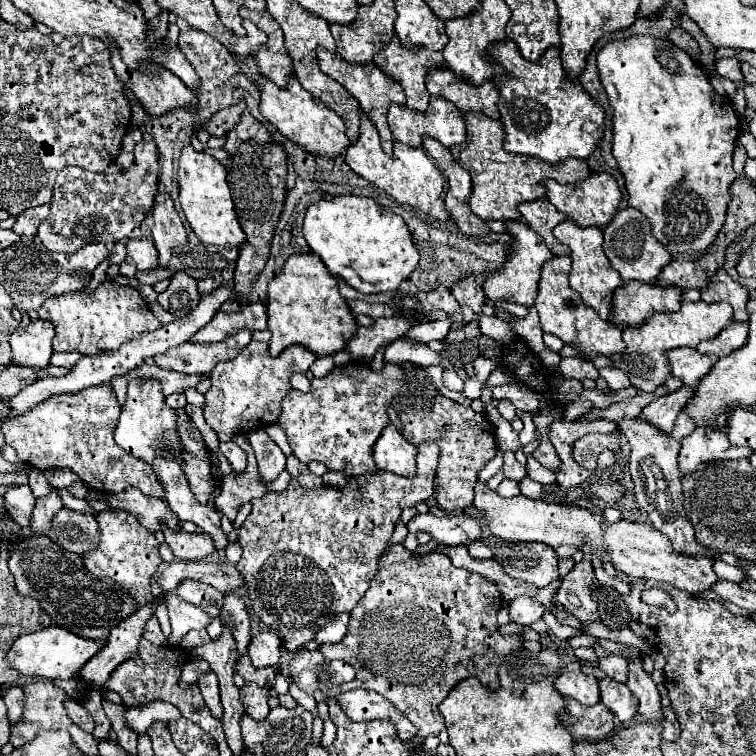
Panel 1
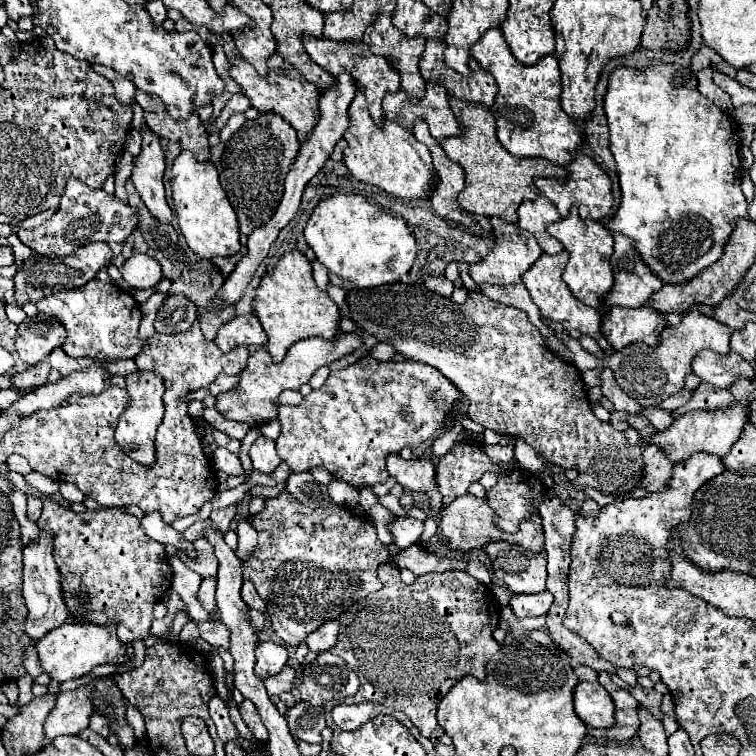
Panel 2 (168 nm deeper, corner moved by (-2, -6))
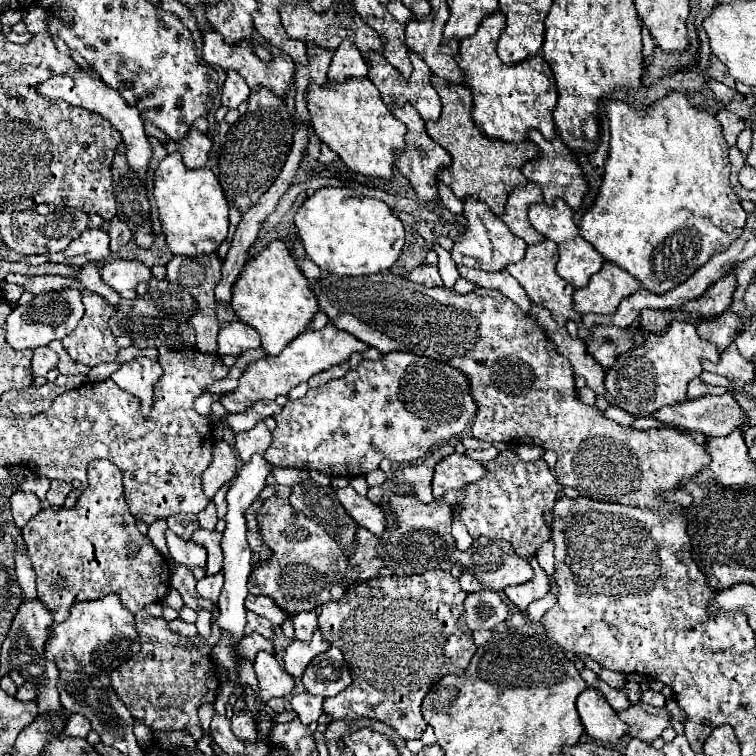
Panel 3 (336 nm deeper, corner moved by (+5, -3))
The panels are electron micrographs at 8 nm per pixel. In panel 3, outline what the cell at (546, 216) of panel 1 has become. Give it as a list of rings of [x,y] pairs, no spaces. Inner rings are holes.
[[[528,183],[526,187],[522,189],[514,189],[508,197],[508,203],[506,203],[506,213],[502,215],[504,223],[508,225],[508,229],[522,237],[528,245],[532,243],[538,243],[542,241],[544,237],[538,235],[530,221],[528,221],[528,207],[534,205],[534,203],[542,203],[544,197],[542,197],[542,189],[536,185],[536,183]]]

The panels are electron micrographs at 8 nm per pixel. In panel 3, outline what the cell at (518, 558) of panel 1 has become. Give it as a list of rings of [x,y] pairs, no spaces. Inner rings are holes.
[[[488,537],[474,539],[474,543],[466,551],[456,549],[452,553],[452,561],[462,563],[466,567],[466,571],[470,571],[484,587],[488,587],[492,591],[502,591],[508,585],[522,585],[534,577],[534,571],[532,571],[528,559],[518,557],[516,551],[512,549],[512,545],[508,545],[508,541],[492,541]]]

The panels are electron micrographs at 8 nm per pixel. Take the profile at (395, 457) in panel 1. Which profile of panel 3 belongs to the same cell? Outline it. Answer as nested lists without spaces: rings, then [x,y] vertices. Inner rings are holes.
[[[446,443],[432,451],[424,462],[402,466],[393,473],[392,492],[396,495],[416,495],[420,501],[432,501],[432,475],[434,465],[448,453],[454,451],[454,445]]]

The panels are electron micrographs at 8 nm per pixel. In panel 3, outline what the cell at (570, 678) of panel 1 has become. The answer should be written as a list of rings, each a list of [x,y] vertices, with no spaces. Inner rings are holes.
[[[586,687],[576,701],[582,725],[594,741],[602,743],[618,743],[622,735],[626,735],[626,725],[618,719],[616,711],[608,705],[604,695],[594,689]]]

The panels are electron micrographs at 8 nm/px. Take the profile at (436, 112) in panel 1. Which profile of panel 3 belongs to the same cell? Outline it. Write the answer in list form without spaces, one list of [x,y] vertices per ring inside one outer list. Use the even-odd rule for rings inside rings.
[[[410,53],[410,59],[412,59],[412,63],[414,63],[414,71],[412,71],[412,75],[410,75],[408,81],[406,81],[404,77],[400,77],[400,75],[396,73],[396,69],[394,69],[384,57],[372,57],[372,61],[368,61],[368,63],[370,63],[370,73],[368,73],[368,77],[370,77],[372,83],[378,87],[380,97],[382,97],[382,101],[386,103],[388,109],[396,109],[396,107],[402,107],[404,103],[410,103],[410,105],[416,107],[416,111],[420,113],[420,117],[422,117],[424,121],[436,121],[436,119],[440,117],[442,105],[440,105],[440,99],[438,99],[436,89],[434,89],[432,83],[430,83],[432,71],[430,71],[428,65],[426,65],[422,59],[418,59],[414,53]]]

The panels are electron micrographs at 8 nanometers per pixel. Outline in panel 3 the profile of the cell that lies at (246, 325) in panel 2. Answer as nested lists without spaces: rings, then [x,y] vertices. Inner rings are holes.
[[[244,321],[226,323],[218,333],[218,355],[240,355],[246,349],[260,347],[260,333]]]

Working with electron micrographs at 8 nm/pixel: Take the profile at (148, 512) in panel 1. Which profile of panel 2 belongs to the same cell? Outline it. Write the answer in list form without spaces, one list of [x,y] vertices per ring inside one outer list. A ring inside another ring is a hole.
[[[159,512],[145,514],[145,518],[143,518],[143,528],[145,528],[145,532],[147,532],[149,538],[153,538],[153,540],[157,540],[157,542],[161,542],[161,544],[173,544],[177,550],[181,550],[183,554],[187,554],[187,556],[191,556],[191,558],[197,556],[193,544],[187,542],[181,532],[173,530],[169,524],[165,524],[165,522],[161,520],[161,514],[159,514]]]

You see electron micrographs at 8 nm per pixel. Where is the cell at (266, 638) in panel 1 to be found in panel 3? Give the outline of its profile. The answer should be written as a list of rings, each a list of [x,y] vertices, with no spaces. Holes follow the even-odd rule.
[[[260,651],[258,657],[254,659],[254,671],[258,677],[258,687],[260,687],[260,697],[272,699],[272,697],[284,697],[294,689],[294,679],[284,673],[276,657],[268,651]]]

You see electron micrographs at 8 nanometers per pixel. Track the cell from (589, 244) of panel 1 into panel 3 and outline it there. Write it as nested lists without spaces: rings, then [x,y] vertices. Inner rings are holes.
[[[564,199],[560,201],[554,201],[552,207],[548,207],[546,203],[536,203],[528,209],[528,217],[530,217],[530,223],[532,227],[542,233],[546,239],[552,239],[556,245],[558,245],[558,253],[560,253],[560,261],[556,265],[556,273],[568,281],[574,289],[580,289],[580,287],[586,287],[590,277],[596,275],[600,269],[602,269],[602,263],[604,263],[604,257],[600,257],[600,253],[592,247],[592,243],[588,243],[584,237],[580,237],[578,233],[578,227],[574,223],[574,213],[572,209],[568,209],[568,205],[564,203]]]

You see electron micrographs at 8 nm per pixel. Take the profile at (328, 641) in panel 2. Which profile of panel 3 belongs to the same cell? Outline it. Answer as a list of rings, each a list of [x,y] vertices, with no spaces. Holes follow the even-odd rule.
[[[316,611],[298,613],[298,615],[292,619],[292,625],[294,625],[296,639],[308,643],[308,641],[312,639],[312,633],[318,629],[318,613],[316,613]]]

